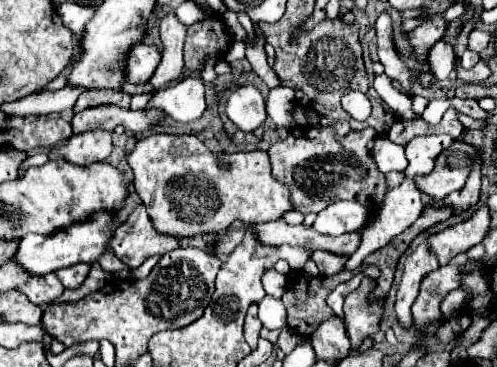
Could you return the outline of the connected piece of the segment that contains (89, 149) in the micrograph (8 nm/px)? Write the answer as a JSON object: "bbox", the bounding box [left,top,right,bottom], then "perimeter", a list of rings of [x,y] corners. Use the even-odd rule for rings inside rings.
{"bbox":[49,131,113,165],"perimeter":[[[89,131],[83,135],[71,135],[67,143],[49,149],[49,159],[53,161],[69,161],[73,165],[91,165],[97,161],[105,161],[113,149],[109,131]]]}

